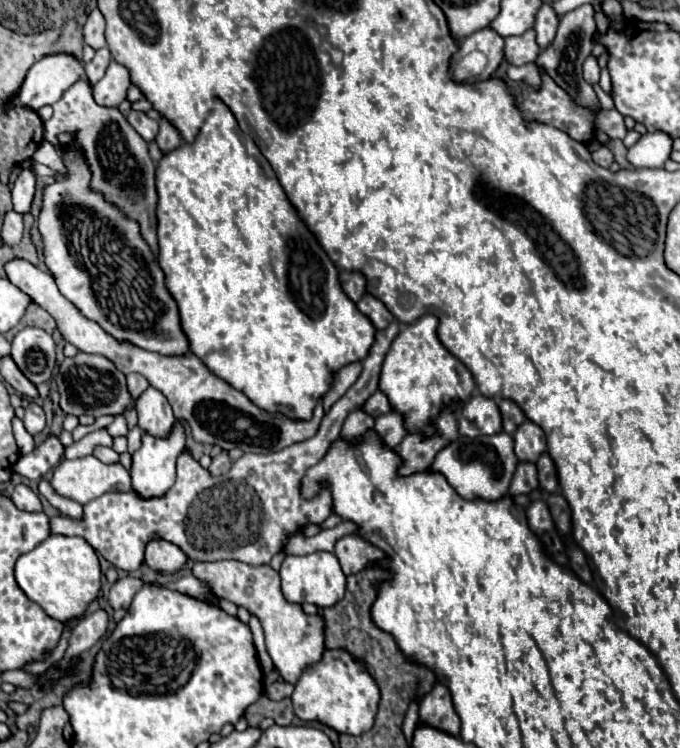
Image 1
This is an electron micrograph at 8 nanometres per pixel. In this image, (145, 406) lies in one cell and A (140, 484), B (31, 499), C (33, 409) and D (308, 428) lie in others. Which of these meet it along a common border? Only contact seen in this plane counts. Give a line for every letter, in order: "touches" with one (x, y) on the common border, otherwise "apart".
A: touches (161, 437)
B: apart
C: apart
D: touches (167, 400)

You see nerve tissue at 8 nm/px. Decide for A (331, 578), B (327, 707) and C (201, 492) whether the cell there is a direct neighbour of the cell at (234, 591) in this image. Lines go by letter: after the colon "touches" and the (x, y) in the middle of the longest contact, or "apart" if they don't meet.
A: touches (283, 595)
B: touches (309, 665)
C: touches (232, 559)

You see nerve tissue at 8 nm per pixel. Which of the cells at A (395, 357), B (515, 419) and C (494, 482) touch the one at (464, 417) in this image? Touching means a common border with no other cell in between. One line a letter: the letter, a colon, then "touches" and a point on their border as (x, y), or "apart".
A: touches (470, 398)
B: touches (500, 413)
C: touches (479, 436)

